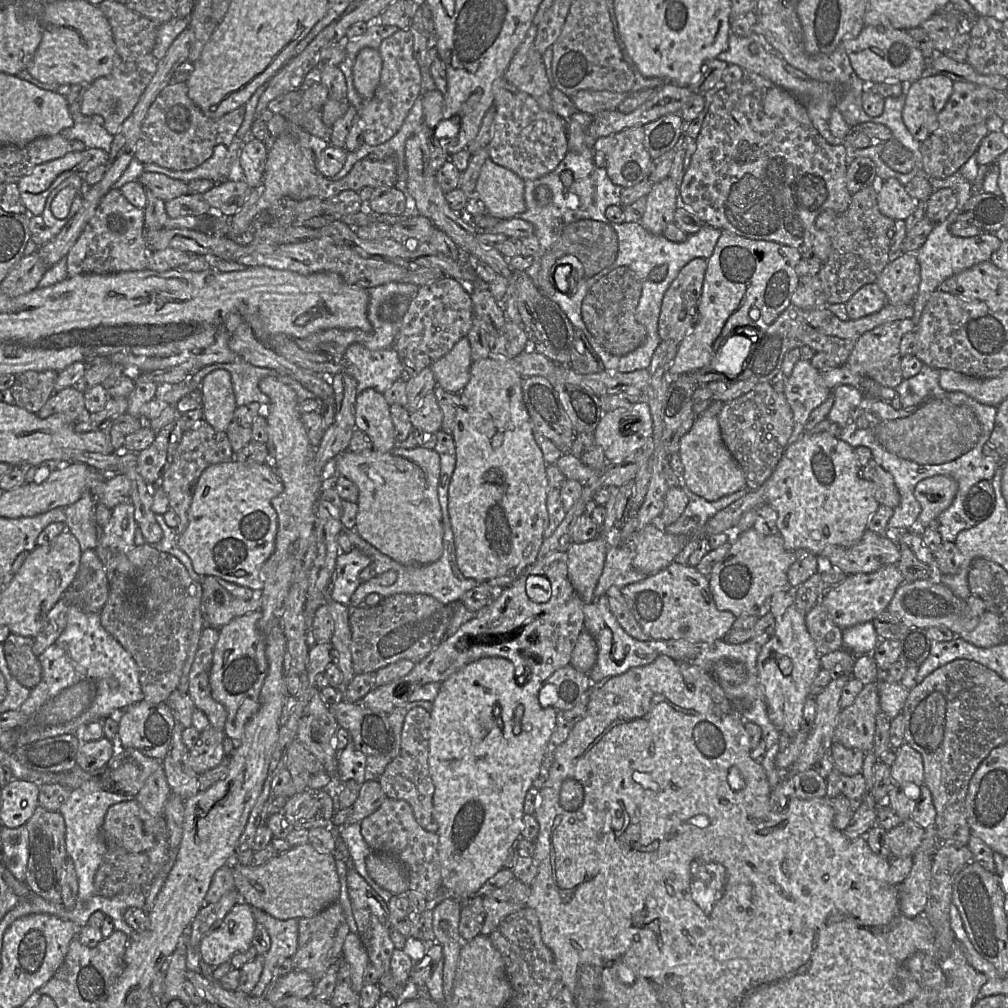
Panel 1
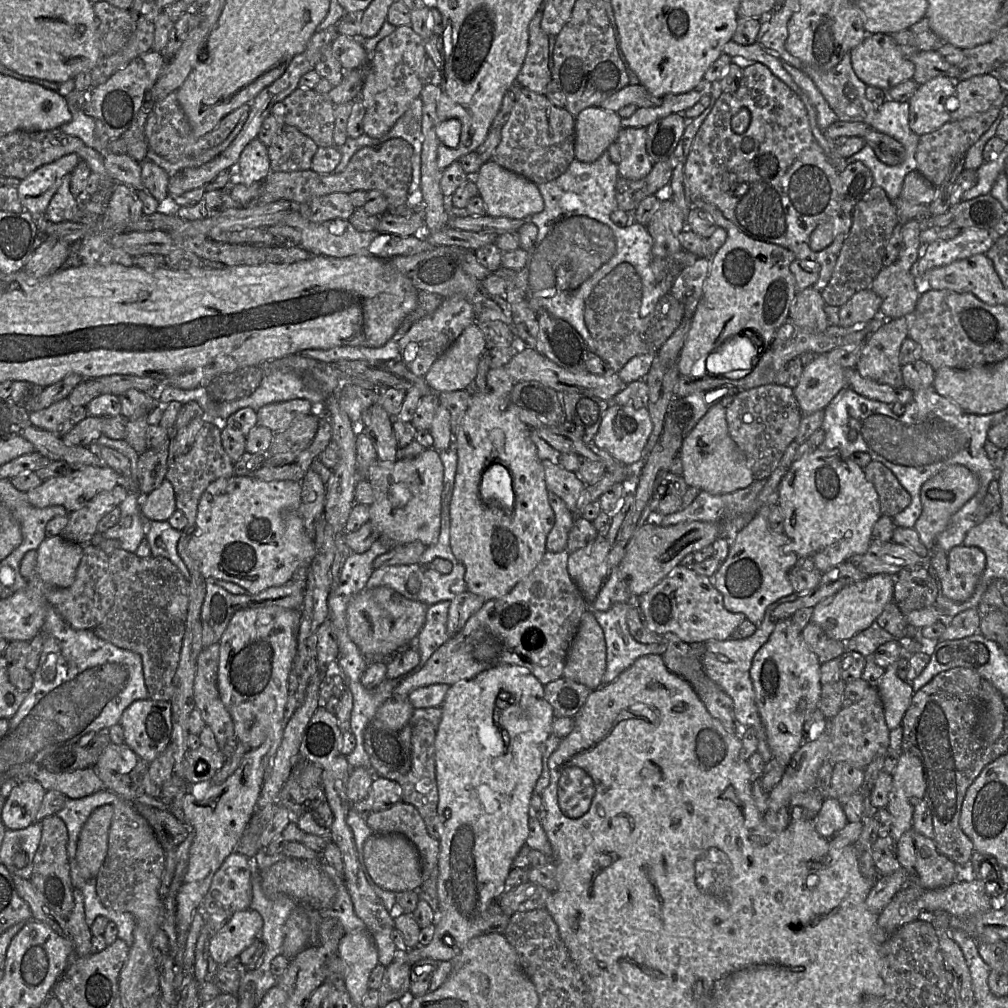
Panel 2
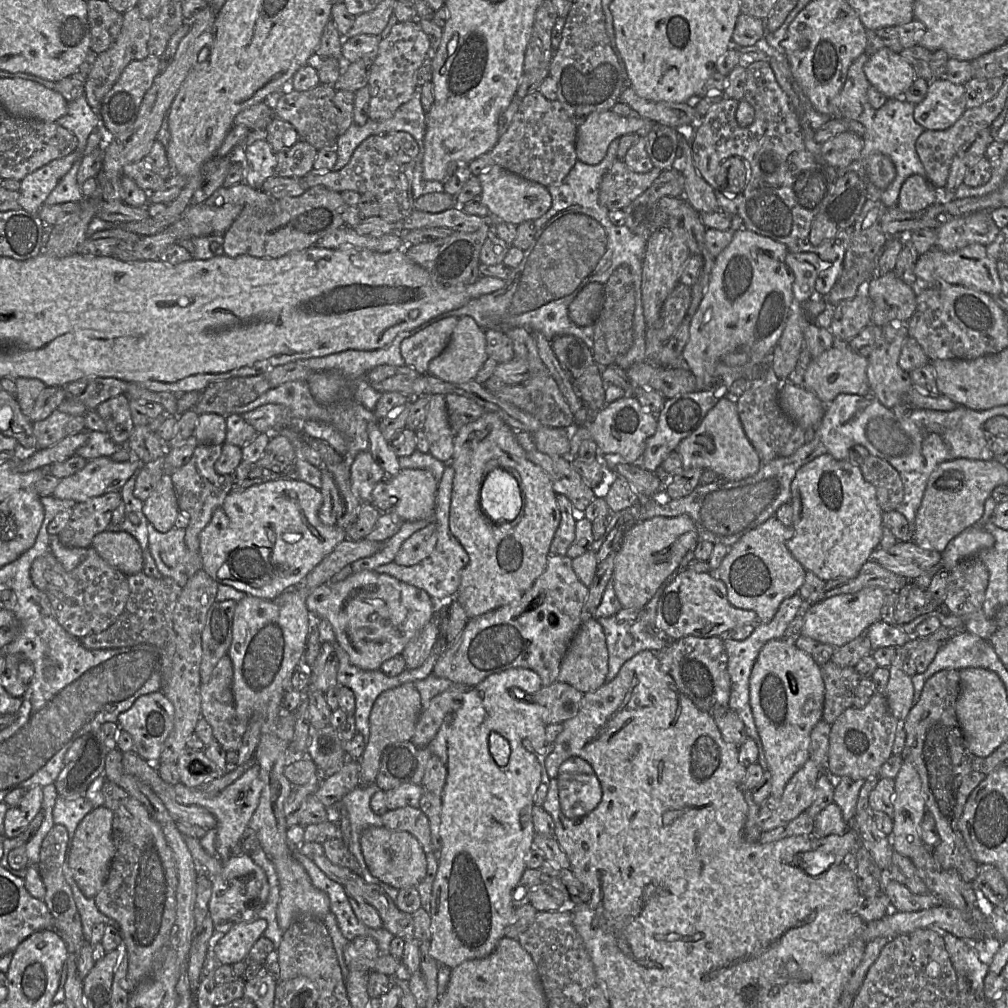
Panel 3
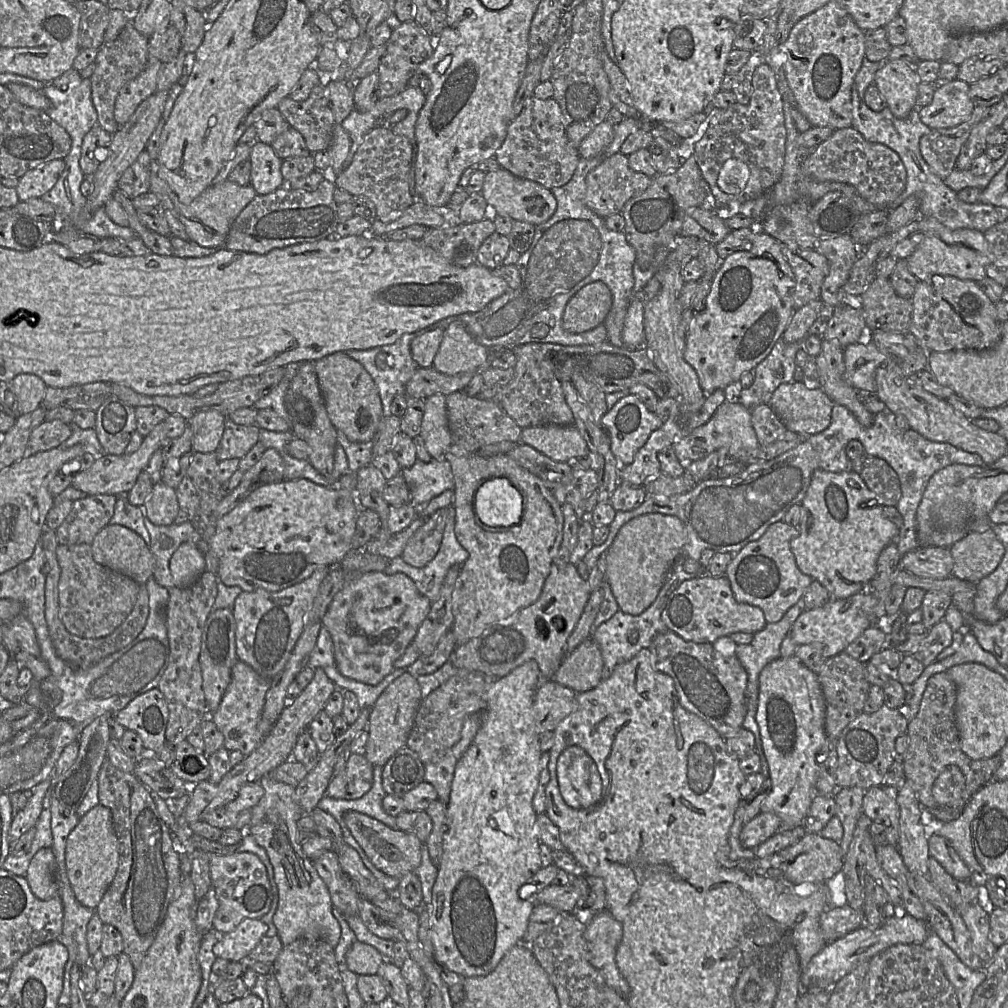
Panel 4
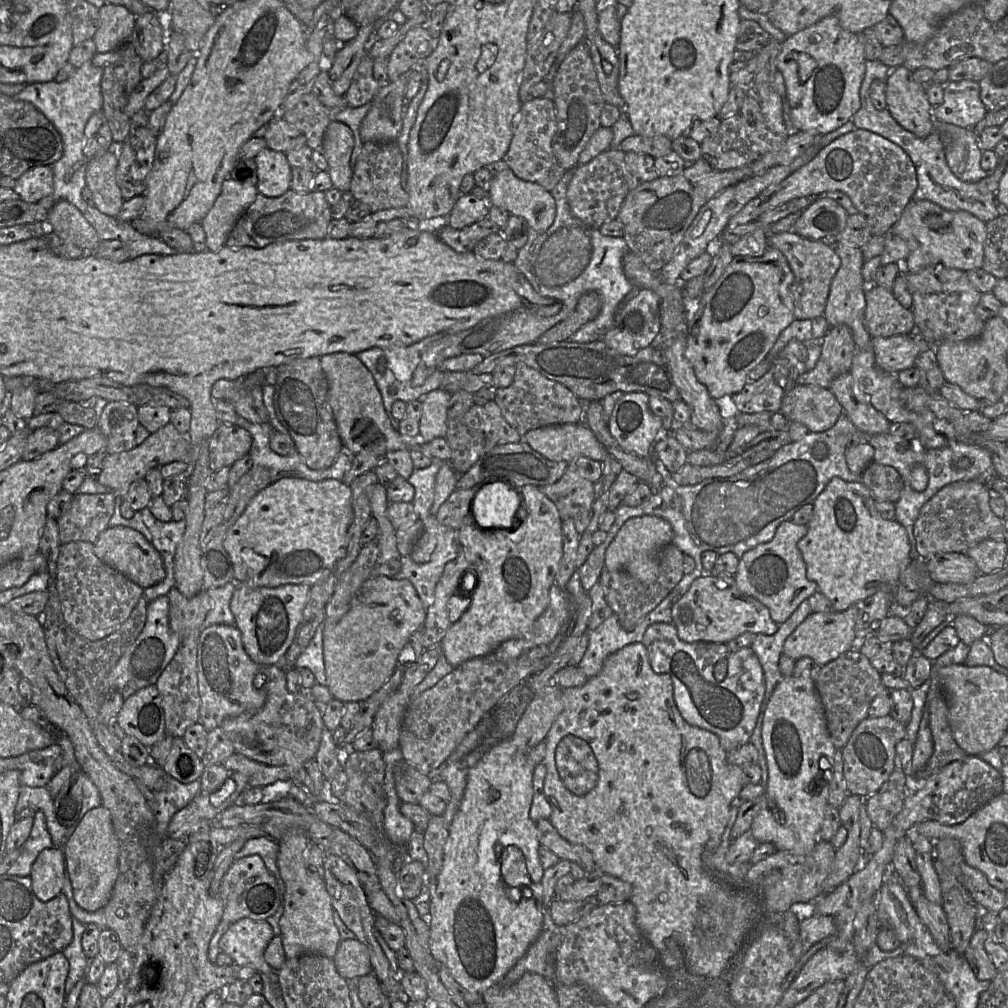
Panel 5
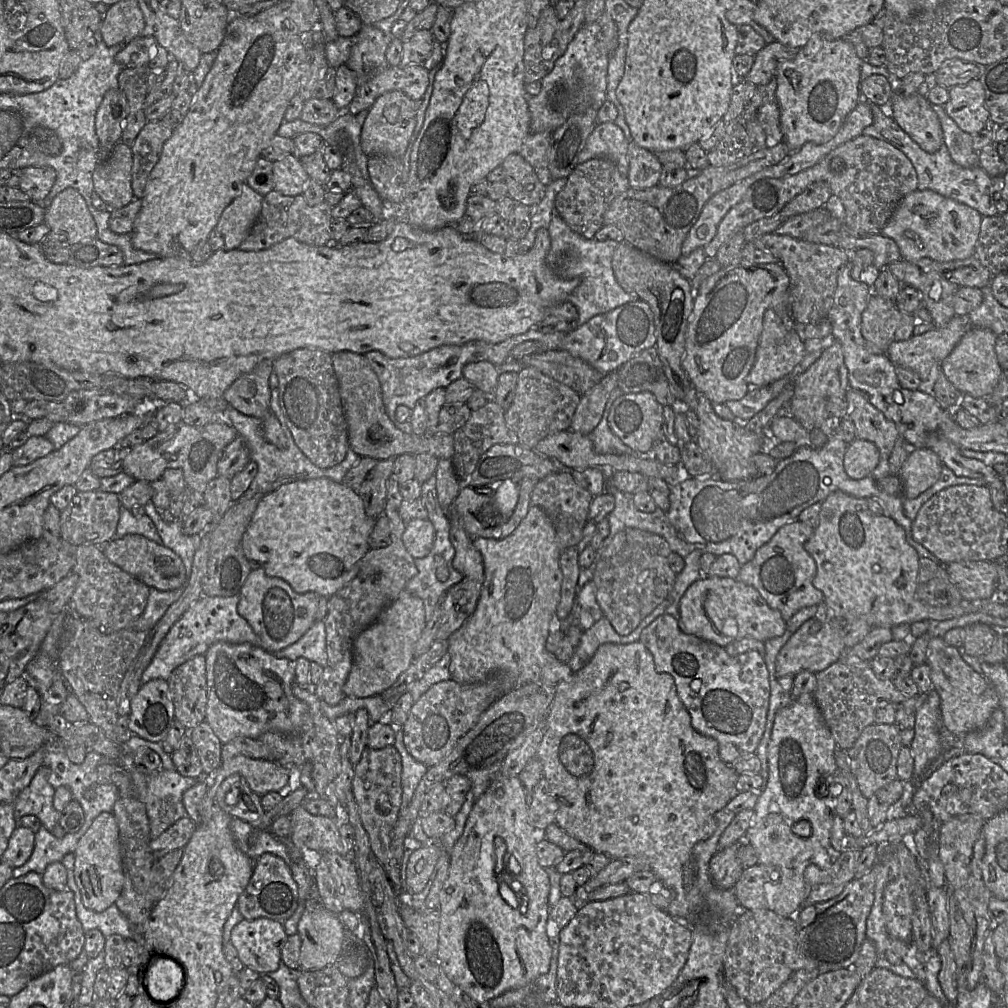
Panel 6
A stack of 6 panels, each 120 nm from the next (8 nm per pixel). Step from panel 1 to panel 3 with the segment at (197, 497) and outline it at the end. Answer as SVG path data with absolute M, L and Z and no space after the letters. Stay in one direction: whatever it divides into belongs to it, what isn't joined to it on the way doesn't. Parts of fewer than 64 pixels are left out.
M291 478L269 480L252 485L240 492L231 491L223 503L215 509L210 522L199 535L199 554L202 560L202 569L219 584L232 586L239 591L261 599L274 599L287 589L296 587L315 566L328 556L339 543L347 538L345 530L338 525L327 526L321 522L318 517L318 512L322 502L323 498L319 489L304 481Z

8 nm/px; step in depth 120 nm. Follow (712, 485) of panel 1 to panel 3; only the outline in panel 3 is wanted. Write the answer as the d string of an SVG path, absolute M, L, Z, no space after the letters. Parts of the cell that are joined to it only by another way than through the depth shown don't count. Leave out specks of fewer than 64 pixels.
M721 399L705 416L700 426L677 446L684 470L711 470L720 479L740 481L755 475L761 466L758 454L745 435L737 406L729 399Z

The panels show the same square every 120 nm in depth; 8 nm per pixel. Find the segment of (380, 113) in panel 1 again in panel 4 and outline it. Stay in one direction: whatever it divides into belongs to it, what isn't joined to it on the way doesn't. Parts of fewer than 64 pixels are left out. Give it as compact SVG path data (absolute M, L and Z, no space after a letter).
M415 20L407 21L393 29L386 46L386 54L377 69L379 75L378 99L395 96L406 89L409 79L416 72L418 65L432 56L435 50L435 37L426 34Z

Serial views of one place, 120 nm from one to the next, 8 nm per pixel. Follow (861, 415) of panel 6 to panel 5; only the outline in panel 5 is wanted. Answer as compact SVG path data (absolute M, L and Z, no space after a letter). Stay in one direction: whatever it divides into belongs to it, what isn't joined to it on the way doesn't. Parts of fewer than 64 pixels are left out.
M849 372L837 377L831 383L829 390L858 431L867 436L890 433L891 424L859 391Z

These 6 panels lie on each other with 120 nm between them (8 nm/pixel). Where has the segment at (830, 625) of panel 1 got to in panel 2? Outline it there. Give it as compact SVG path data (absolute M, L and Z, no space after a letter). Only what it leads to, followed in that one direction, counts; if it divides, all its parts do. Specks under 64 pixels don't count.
M809 622L801 633L804 642L813 651L820 664L841 657L846 652L843 641L828 637L816 624Z

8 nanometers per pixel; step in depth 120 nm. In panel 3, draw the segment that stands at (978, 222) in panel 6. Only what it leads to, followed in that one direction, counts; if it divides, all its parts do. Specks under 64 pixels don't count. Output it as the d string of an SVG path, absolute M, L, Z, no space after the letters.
M973 243L955 252L944 252L933 247L919 256L914 273L922 285L920 287L935 287L940 283L949 283L973 288L989 295L1002 293L996 263L988 256L986 246L979 243Z

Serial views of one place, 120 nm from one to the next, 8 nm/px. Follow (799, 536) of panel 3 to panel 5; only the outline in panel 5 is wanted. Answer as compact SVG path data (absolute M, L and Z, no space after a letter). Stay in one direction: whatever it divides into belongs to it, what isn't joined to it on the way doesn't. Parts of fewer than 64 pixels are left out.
M832 478L812 504L813 513L807 524L807 534L797 543L806 564L808 580L817 584L818 590L830 600L834 611L844 611L878 591L891 593L895 597L900 575L910 563L911 546L905 528L895 520L882 518L875 502L862 482Z

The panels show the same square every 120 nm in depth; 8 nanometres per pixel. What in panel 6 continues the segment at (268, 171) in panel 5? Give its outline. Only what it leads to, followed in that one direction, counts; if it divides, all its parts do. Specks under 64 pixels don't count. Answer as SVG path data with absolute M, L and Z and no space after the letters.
M291 154L273 162L273 190L282 195L302 194L308 179L301 160Z

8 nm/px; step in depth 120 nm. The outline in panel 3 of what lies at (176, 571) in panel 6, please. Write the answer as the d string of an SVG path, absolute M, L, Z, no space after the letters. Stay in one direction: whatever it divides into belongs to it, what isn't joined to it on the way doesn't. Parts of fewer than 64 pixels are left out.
M102 531L94 536L91 546L108 564L125 575L143 571L143 550L125 531Z

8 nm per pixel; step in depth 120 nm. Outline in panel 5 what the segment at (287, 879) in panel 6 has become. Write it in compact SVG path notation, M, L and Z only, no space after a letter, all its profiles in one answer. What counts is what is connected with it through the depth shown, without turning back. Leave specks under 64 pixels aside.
M259 855L246 856L233 862L222 878L219 896L224 905L221 921L230 925L242 918L265 920L283 904L283 895L276 879Z

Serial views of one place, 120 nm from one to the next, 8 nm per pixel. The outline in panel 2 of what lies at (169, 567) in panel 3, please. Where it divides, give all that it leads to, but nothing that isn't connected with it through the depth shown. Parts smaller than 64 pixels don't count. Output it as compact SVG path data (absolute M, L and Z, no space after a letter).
M151 521L146 540L150 546L151 555L169 559L189 582L191 575L177 552L180 537L181 531L174 529L168 521Z

